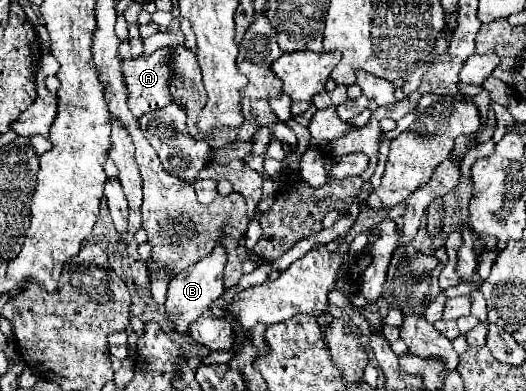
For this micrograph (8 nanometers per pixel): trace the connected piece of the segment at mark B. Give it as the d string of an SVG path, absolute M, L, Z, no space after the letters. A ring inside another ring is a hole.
M215 245L215 249L203 257L203 261L197 261L193 267L181 271L169 285L167 291L167 301L165 301L165 311L167 311L167 319L171 323L175 323L175 329L191 341L191 337L187 337L187 325L191 325L191 321L195 321L195 317L199 317L199 313L207 311L209 305L219 299L225 291L225 283L223 283L223 269L227 263L227 253L223 249L223 245Z

